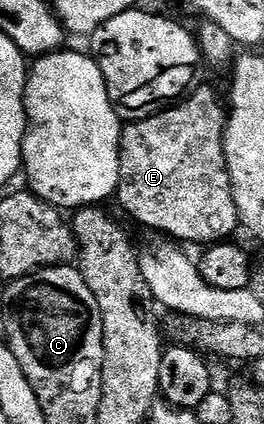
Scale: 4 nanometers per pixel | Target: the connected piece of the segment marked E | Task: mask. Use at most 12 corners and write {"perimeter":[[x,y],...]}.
{"perimeter":[[199,91],[120,136],[125,213],[233,238],[226,111]]}

